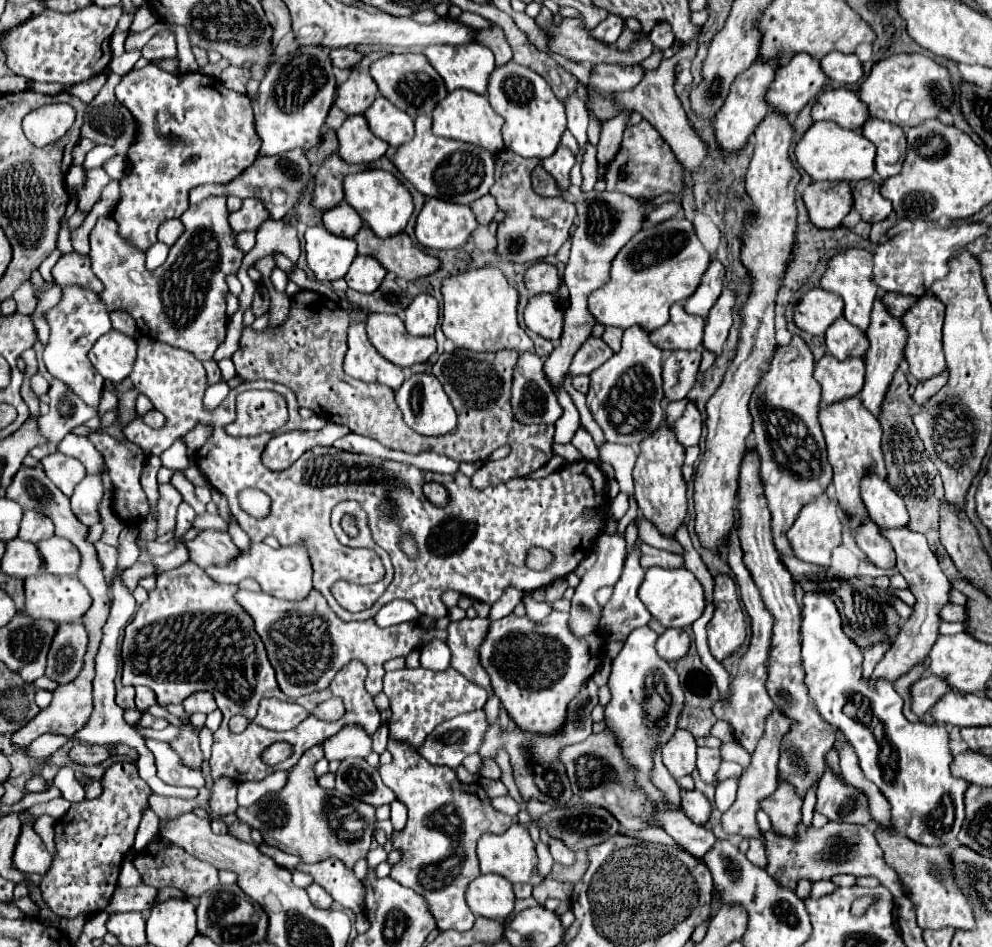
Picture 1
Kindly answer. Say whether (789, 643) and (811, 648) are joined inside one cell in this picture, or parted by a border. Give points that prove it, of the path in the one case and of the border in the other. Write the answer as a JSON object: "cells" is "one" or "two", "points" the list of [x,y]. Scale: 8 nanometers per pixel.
{"cells":"two","points":[[801,606],[801,654],[803,670],[805,670],[806,687],[810,697],[814,700],[815,706],[818,708],[819,714],[831,726]]}

